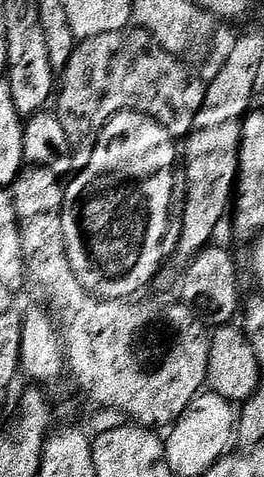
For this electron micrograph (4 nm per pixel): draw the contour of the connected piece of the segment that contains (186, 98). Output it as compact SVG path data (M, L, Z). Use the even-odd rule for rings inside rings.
M128 27L80 40L73 48L71 60L61 72L55 99L55 114L63 128L64 136L70 143L74 158L87 161L96 146L96 138L107 121L123 111L137 111L150 116L167 128L170 134L187 133L194 121L195 113L205 100L205 85L182 63L184 62L178 56L165 51L149 31L138 27Z

